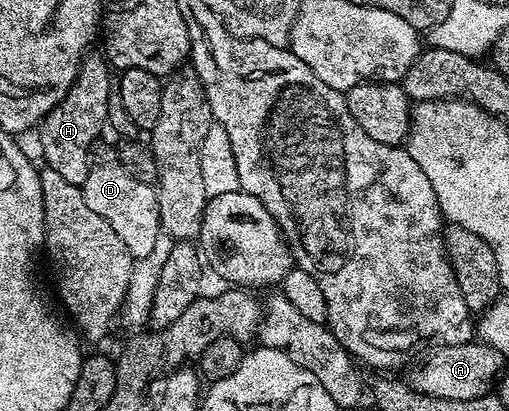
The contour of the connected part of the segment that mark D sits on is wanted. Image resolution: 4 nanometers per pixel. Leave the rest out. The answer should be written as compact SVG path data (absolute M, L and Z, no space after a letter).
M113 147L100 148L93 157L88 178L80 185L84 202L88 202L89 208L100 214L100 218L104 218L112 230L116 230L131 258L139 260L152 252L152 246L163 235L157 187L132 178L132 174L128 174L126 167L118 161L117 151Z

